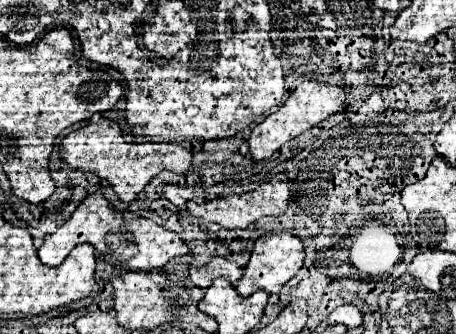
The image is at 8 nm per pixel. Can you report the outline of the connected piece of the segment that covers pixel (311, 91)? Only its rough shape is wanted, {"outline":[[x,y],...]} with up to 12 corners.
{"outline":[[303,81],[247,143],[269,159],[345,101],[335,85]]}

